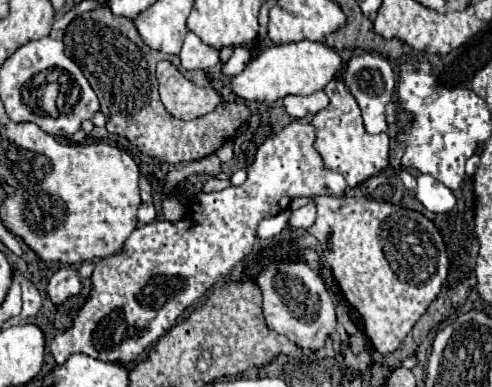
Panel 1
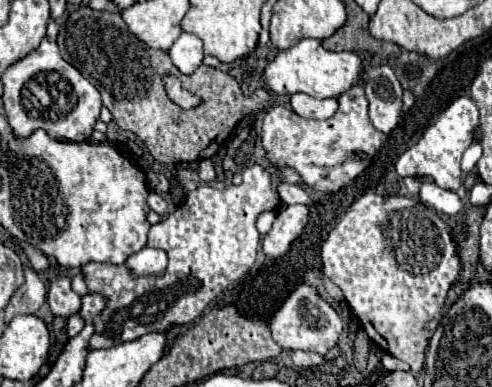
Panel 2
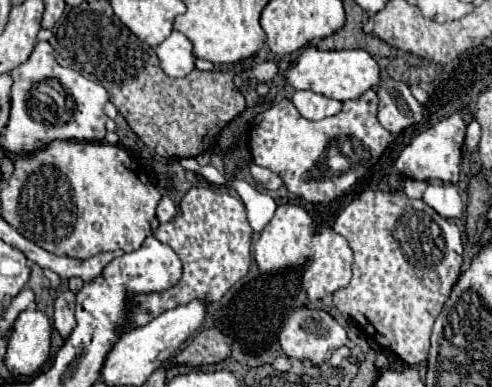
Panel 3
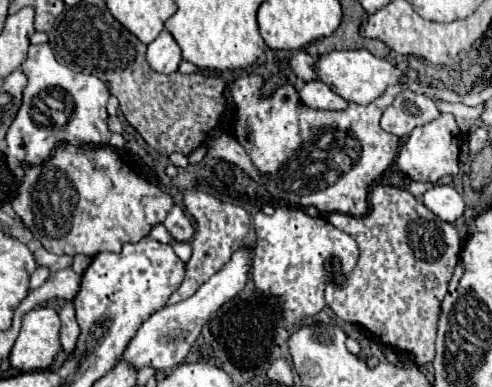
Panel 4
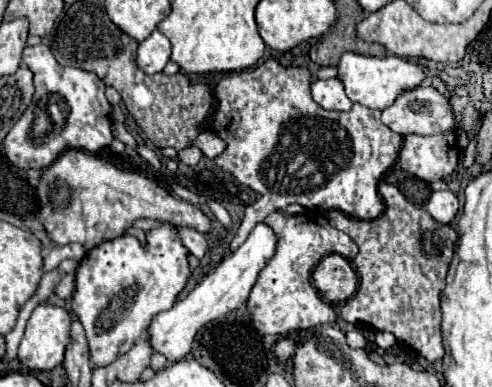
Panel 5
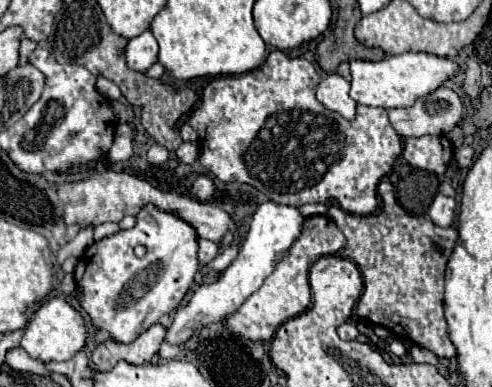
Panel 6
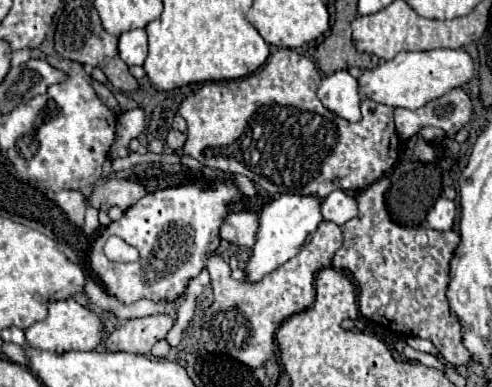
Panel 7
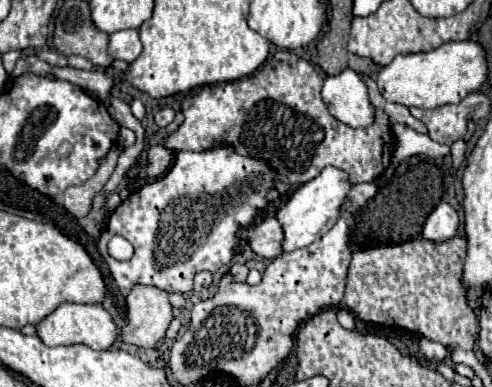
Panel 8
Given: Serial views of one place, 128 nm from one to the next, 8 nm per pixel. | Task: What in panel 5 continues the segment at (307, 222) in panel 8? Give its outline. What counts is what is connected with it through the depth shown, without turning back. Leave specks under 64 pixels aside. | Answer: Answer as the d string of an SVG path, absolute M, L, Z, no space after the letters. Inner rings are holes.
M262 222L256 224L254 230L250 232L250 236L246 238L246 242L234 254L224 258L220 262L220 266L214 268L214 272L206 274L204 280L198 282L196 288L188 296L180 298L170 310L154 316L154 320L150 322L150 326L146 330L146 338L152 346L152 350L164 354L168 358L168 362L182 360L190 352L192 340L204 324L226 316L228 312L236 310L238 306L242 306L248 300L248 294L250 294L252 286L256 284L258 272L272 258L274 250L276 250L276 236L274 236L272 228L268 228Z

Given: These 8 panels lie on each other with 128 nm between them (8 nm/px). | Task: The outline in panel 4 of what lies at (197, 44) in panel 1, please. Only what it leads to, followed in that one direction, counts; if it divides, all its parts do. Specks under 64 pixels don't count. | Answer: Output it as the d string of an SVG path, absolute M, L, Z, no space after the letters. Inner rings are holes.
M164 30L154 42L148 44L148 64L152 70L160 74L172 74L178 70L182 56L180 56L180 46L176 44L174 36Z

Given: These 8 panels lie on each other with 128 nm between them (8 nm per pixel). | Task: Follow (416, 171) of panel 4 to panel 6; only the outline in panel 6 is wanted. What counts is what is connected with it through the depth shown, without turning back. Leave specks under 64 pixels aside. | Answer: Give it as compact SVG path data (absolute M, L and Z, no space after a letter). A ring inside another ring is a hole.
M420 136L404 140L404 160L420 170L442 176L452 158L452 144L444 136Z

